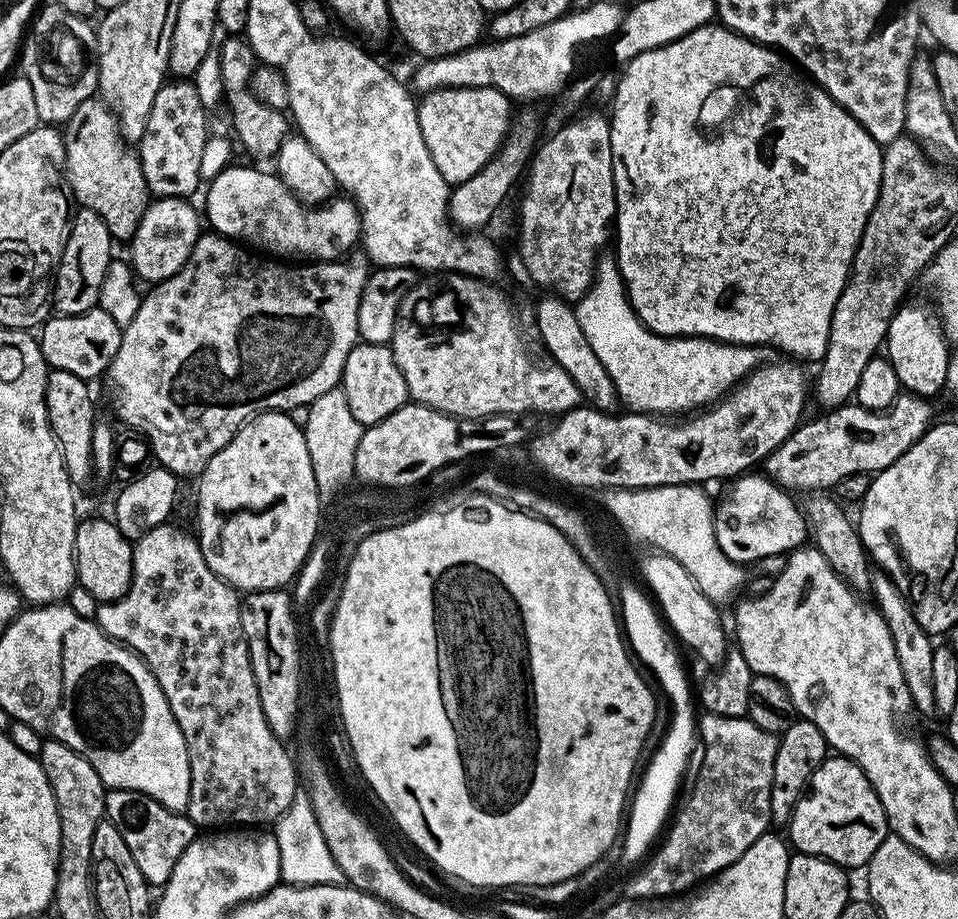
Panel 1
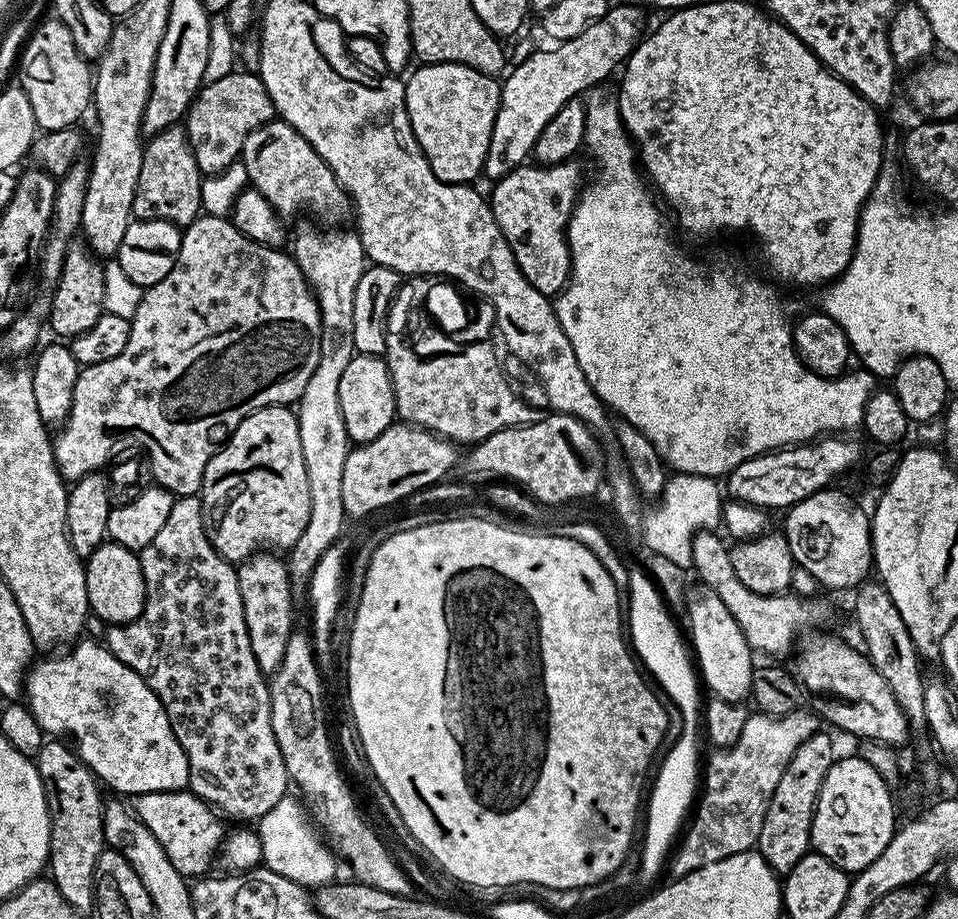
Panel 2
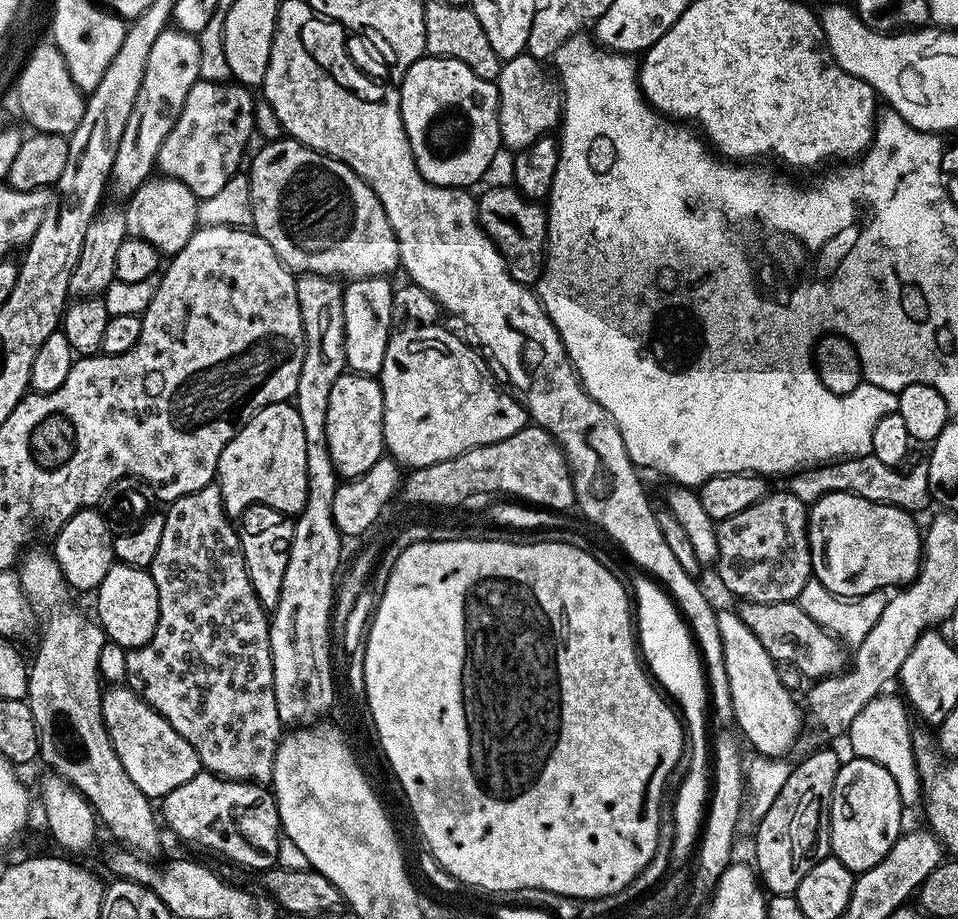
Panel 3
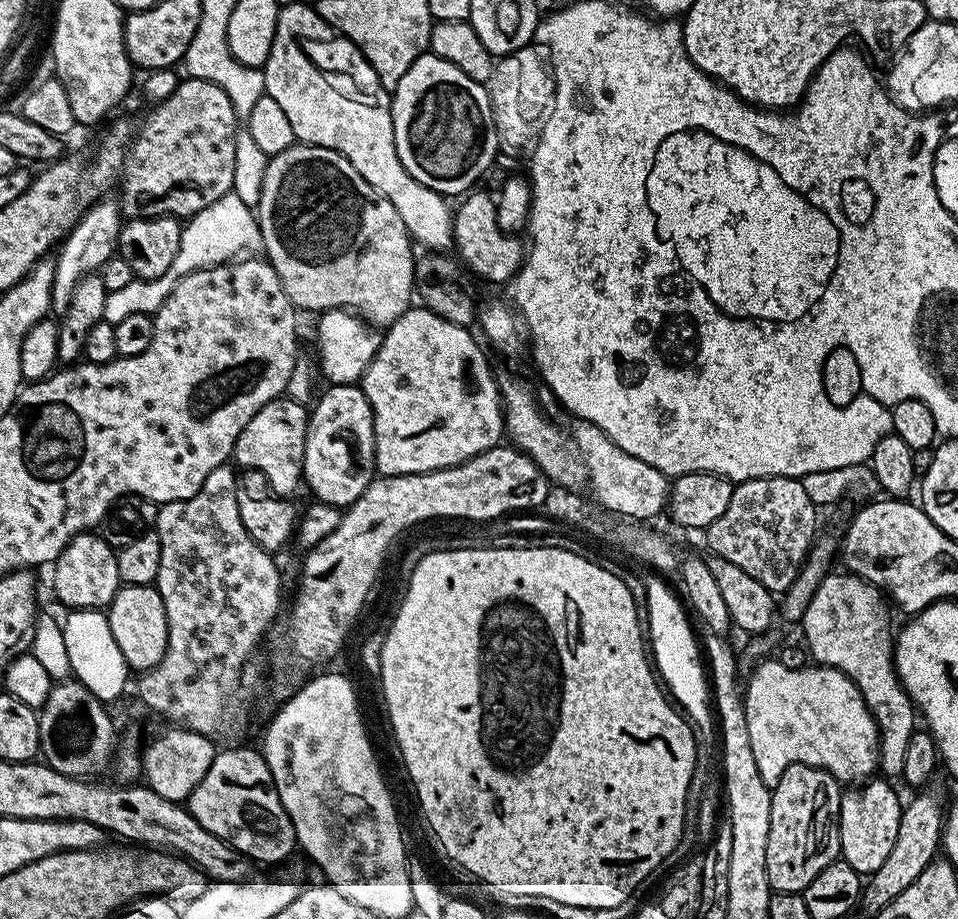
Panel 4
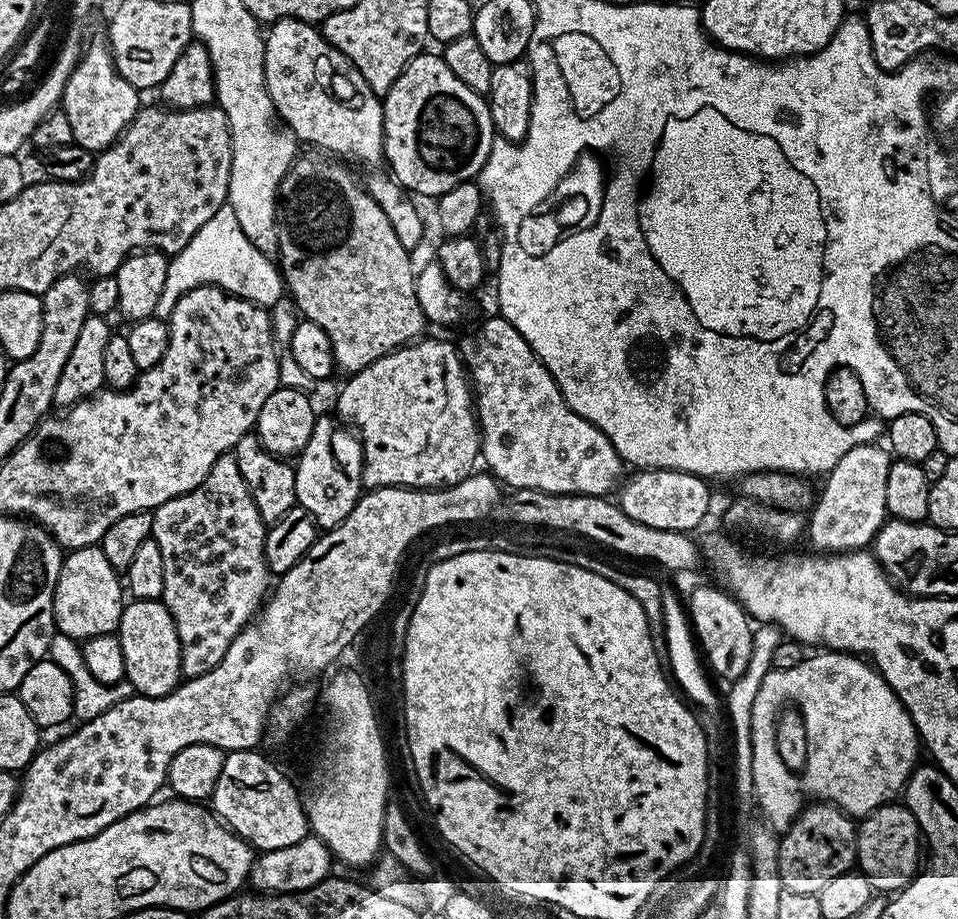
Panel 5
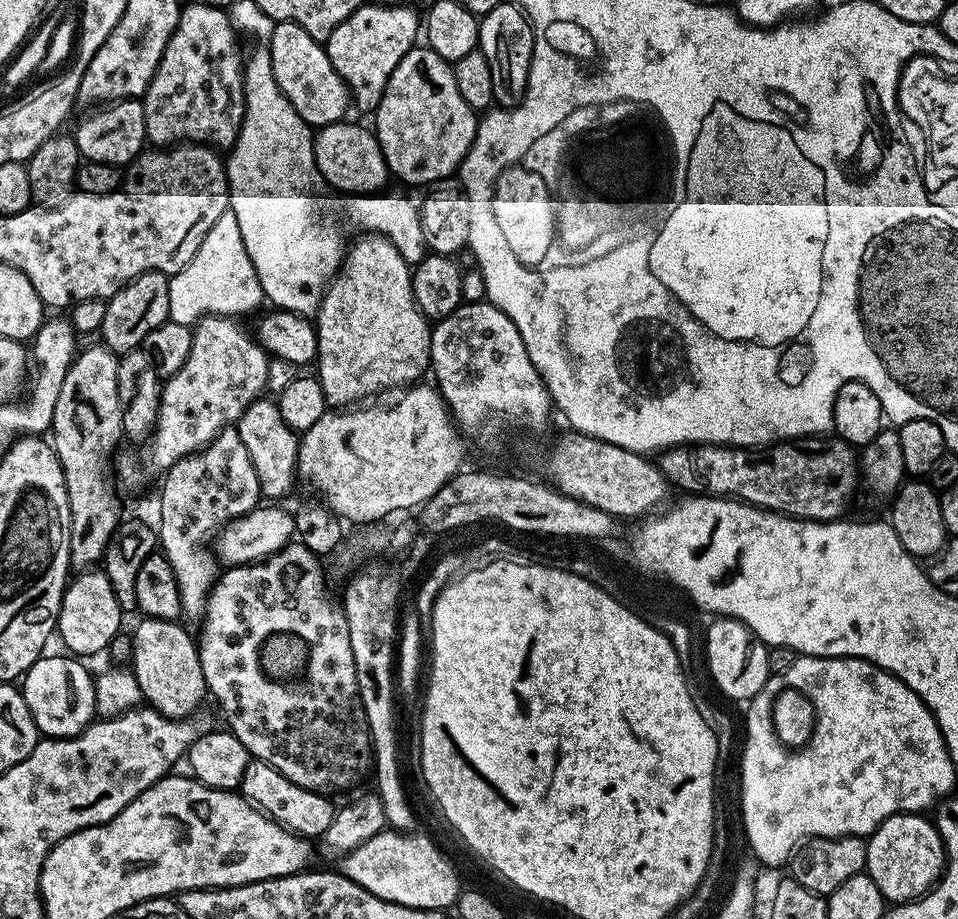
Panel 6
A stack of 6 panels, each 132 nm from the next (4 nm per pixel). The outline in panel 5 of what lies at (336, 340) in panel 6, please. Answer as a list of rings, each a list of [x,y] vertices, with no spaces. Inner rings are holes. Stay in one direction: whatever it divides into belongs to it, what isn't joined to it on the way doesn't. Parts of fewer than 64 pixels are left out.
[[[314,154],[318,156],[304,156],[301,155],[297,160],[293,162],[293,164],[290,166],[290,170],[287,174],[284,175],[282,178],[282,182],[280,183],[280,191],[278,193],[278,203],[276,206],[276,214],[274,217],[274,225],[276,224],[276,248],[278,251],[280,251],[280,260],[278,256],[278,264],[279,267],[282,269],[282,275],[284,278],[284,282],[287,288],[287,291],[290,293],[290,300],[292,296],[292,300],[294,303],[297,304],[298,307],[300,307],[300,316],[303,317],[305,320],[309,320],[310,322],[314,322],[318,326],[322,326],[322,330],[326,330],[326,334],[330,338],[330,342],[332,343],[332,358],[335,364],[335,367],[337,369],[340,368],[342,371],[344,371],[344,374],[351,374],[353,372],[361,372],[362,369],[364,369],[366,366],[370,366],[372,363],[374,363],[378,358],[382,358],[386,354],[390,354],[393,352],[396,348],[402,348],[405,344],[411,344],[413,341],[417,339],[421,335],[420,332],[423,330],[424,326],[426,327],[426,319],[423,314],[422,306],[419,305],[418,302],[418,294],[416,293],[416,276],[411,273],[410,270],[410,258],[408,257],[409,251],[404,249],[402,246],[402,243],[398,242],[398,237],[396,234],[394,234],[394,229],[392,226],[390,226],[390,221],[388,218],[386,218],[386,214],[383,213],[383,210],[381,206],[378,206],[378,203],[370,196],[368,193],[367,188],[365,188],[365,185],[361,183],[360,180],[356,181],[354,177],[351,176],[350,173],[347,172],[346,169],[343,168],[341,161],[336,158],[325,158],[323,155],[320,154]]]

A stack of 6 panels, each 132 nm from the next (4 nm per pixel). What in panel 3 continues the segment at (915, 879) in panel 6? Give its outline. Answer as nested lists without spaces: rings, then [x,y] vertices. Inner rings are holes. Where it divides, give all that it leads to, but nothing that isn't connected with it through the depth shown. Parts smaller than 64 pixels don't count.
[[[849,758],[841,763],[838,778],[834,778],[832,795],[831,855],[837,856],[853,872],[859,874],[878,866],[902,834],[900,823],[906,808],[899,800],[894,778],[878,764],[866,759]]]

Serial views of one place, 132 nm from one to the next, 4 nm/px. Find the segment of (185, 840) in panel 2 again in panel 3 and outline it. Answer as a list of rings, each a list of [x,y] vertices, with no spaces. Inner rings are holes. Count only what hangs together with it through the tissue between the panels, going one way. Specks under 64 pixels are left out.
[[[201,770],[190,782],[182,782],[178,790],[170,790],[170,794],[162,797],[162,820],[176,836],[189,840],[192,844],[201,844],[208,852],[217,852],[244,868],[263,870],[273,867],[278,861],[278,846],[282,839],[280,815],[276,805],[276,797],[265,785],[253,784],[250,780],[226,780],[215,772]]]

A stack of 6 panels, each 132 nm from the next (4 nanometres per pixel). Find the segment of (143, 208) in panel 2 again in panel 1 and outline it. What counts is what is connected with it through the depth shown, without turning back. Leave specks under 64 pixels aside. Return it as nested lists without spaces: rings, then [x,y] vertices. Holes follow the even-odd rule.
[[[176,78],[165,82],[158,90],[154,106],[150,109],[150,119],[146,122],[146,130],[138,142],[142,174],[153,197],[182,200],[192,198],[192,195],[202,188],[202,150],[206,150],[210,135],[207,115],[209,116],[209,113],[202,98],[198,98],[195,83]]]

